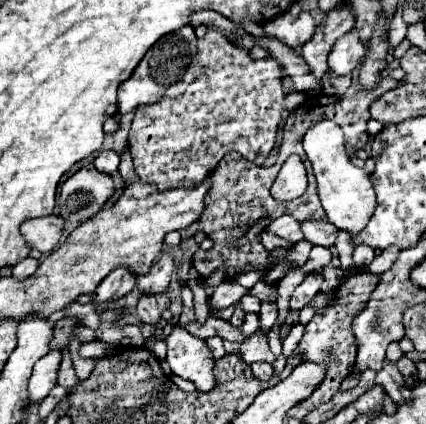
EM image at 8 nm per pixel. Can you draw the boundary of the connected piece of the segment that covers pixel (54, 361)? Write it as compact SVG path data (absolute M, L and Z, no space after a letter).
M52 350L36 362L30 384L28 384L28 392L30 392L32 402L44 400L48 396L48 392L54 388L56 378L58 378L58 370L60 370L60 362L62 362L60 350Z

